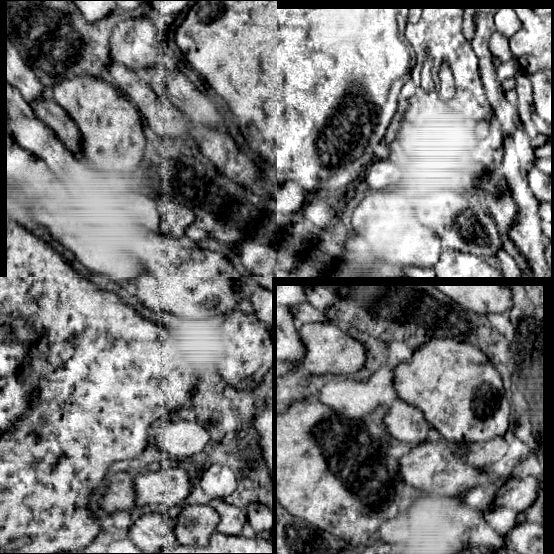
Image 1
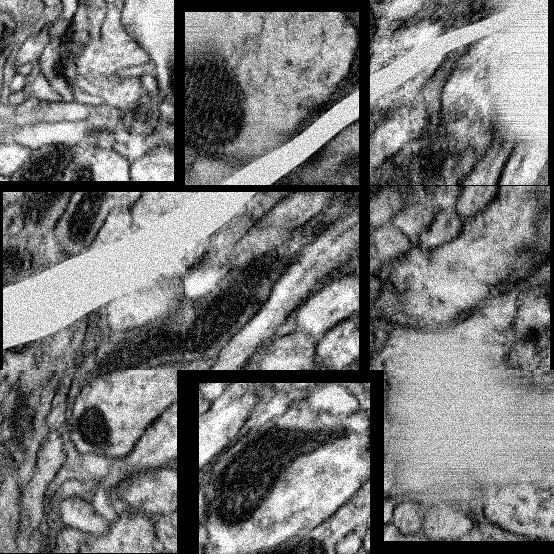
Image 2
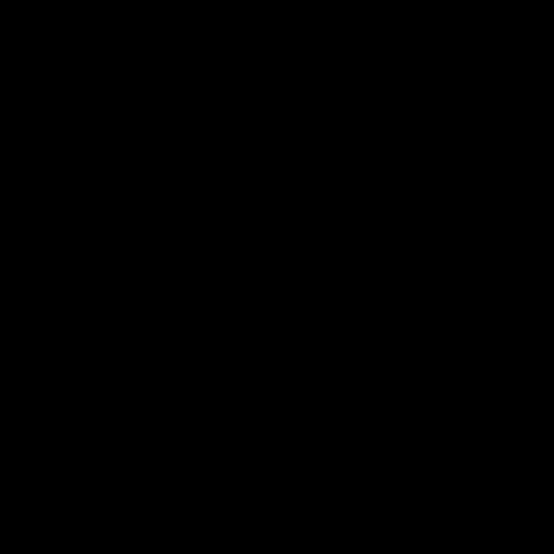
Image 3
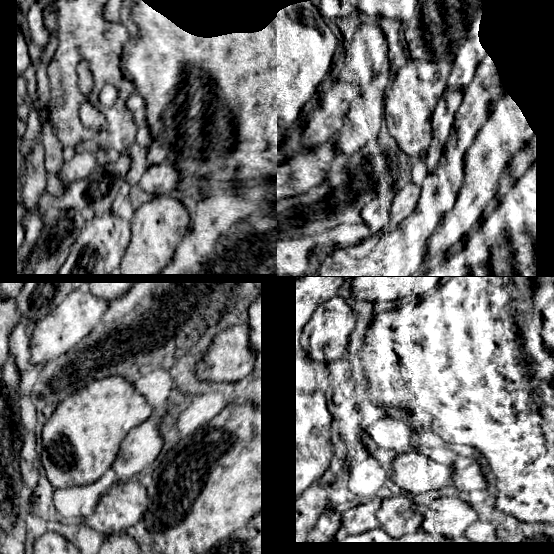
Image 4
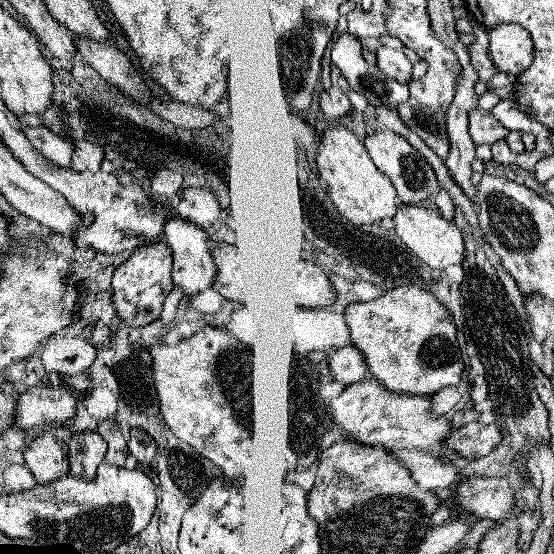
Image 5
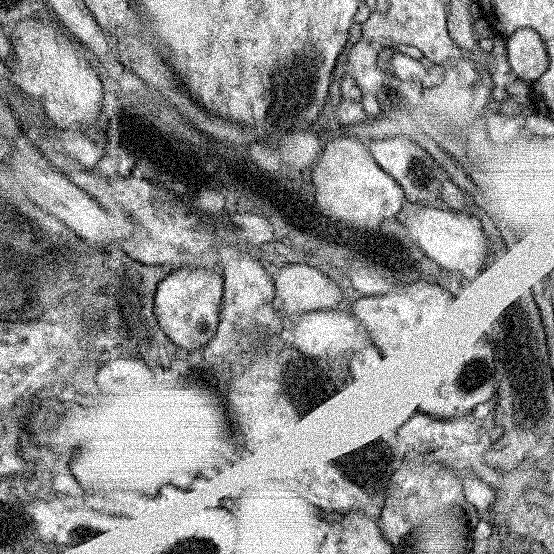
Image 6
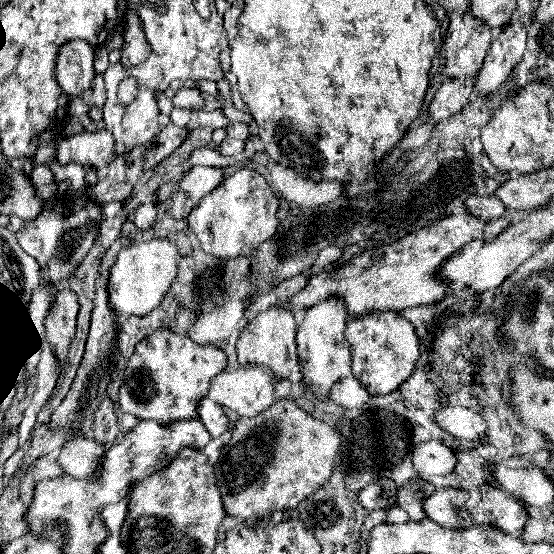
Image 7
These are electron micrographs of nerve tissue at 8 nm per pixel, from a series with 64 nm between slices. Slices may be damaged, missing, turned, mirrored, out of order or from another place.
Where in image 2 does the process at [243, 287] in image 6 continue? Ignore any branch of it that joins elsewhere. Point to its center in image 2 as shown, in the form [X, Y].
[344, 297]

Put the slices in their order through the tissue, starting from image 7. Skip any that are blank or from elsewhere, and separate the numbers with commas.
7, 6, 5, 1, 4, 2

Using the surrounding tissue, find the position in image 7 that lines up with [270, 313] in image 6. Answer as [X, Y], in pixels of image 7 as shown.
[300, 360]

